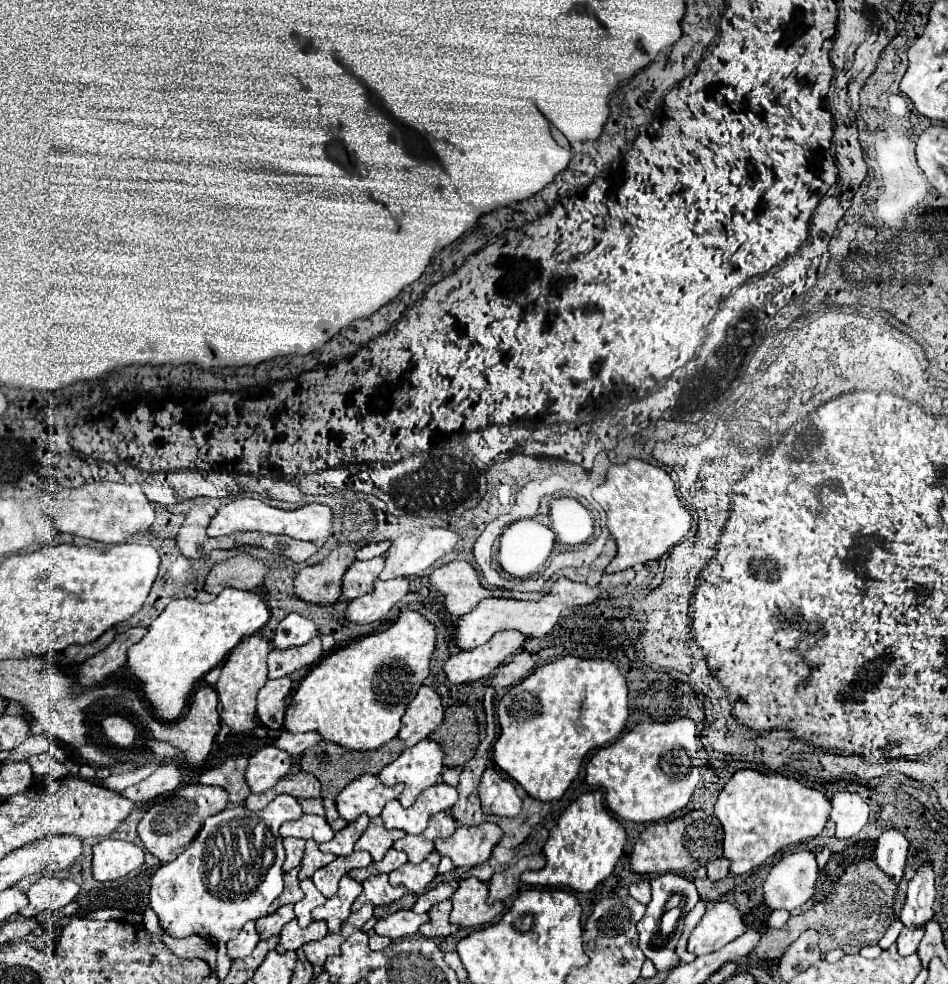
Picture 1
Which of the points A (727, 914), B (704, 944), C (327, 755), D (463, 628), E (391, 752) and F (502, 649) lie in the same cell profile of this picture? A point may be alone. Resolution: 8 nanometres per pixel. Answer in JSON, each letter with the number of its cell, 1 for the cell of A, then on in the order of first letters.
{"A":1,"B":1,"C":2,"D":3,"E":2,"F":4}

